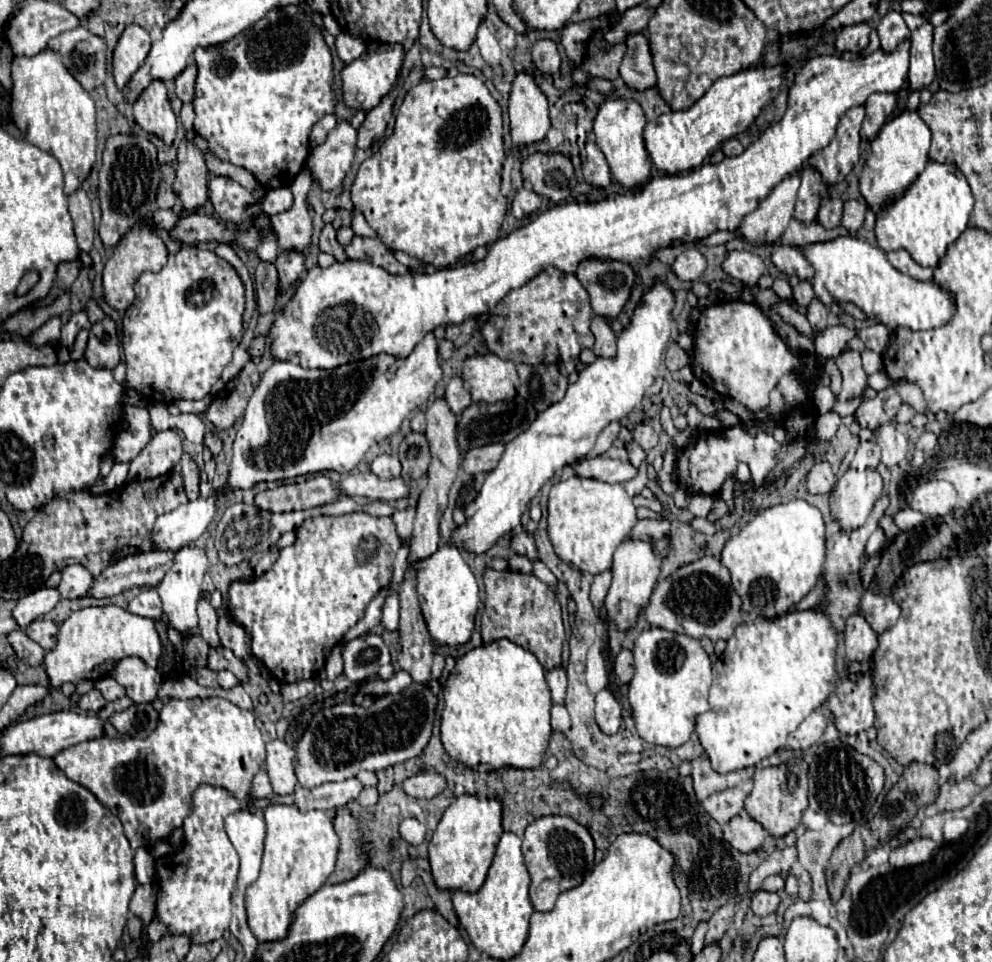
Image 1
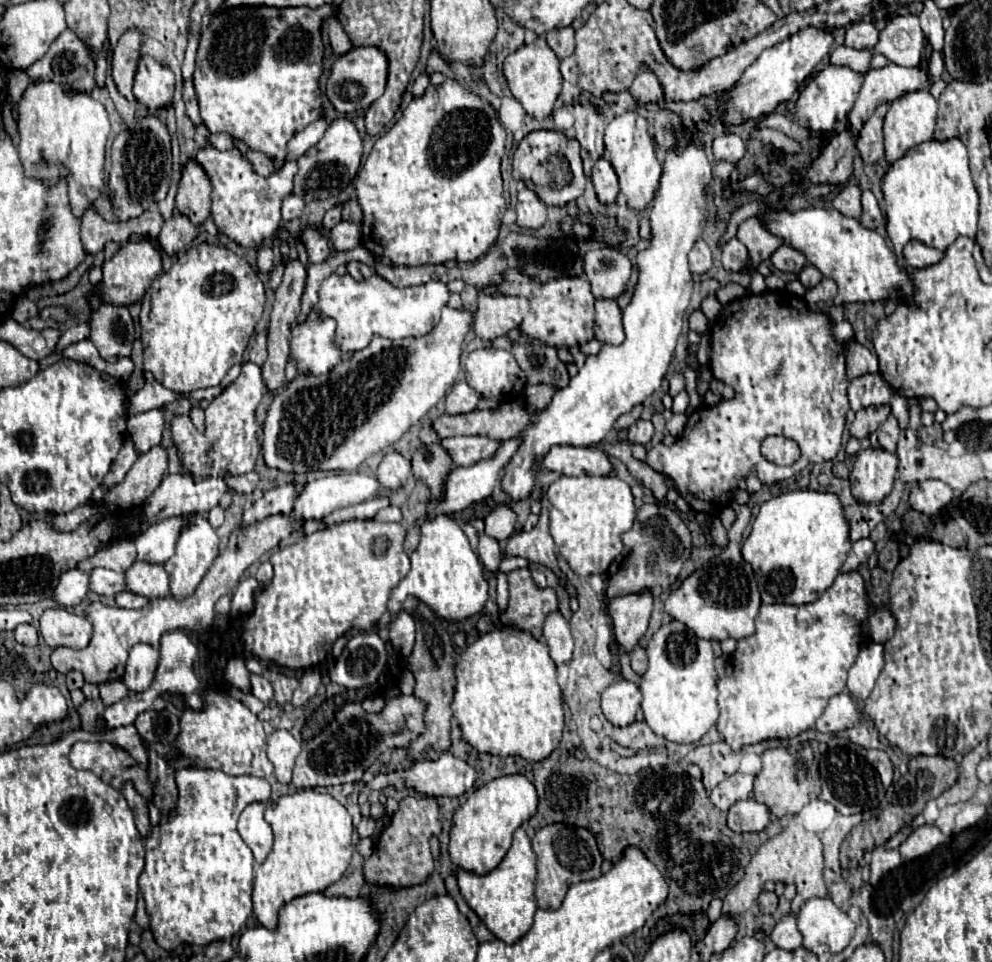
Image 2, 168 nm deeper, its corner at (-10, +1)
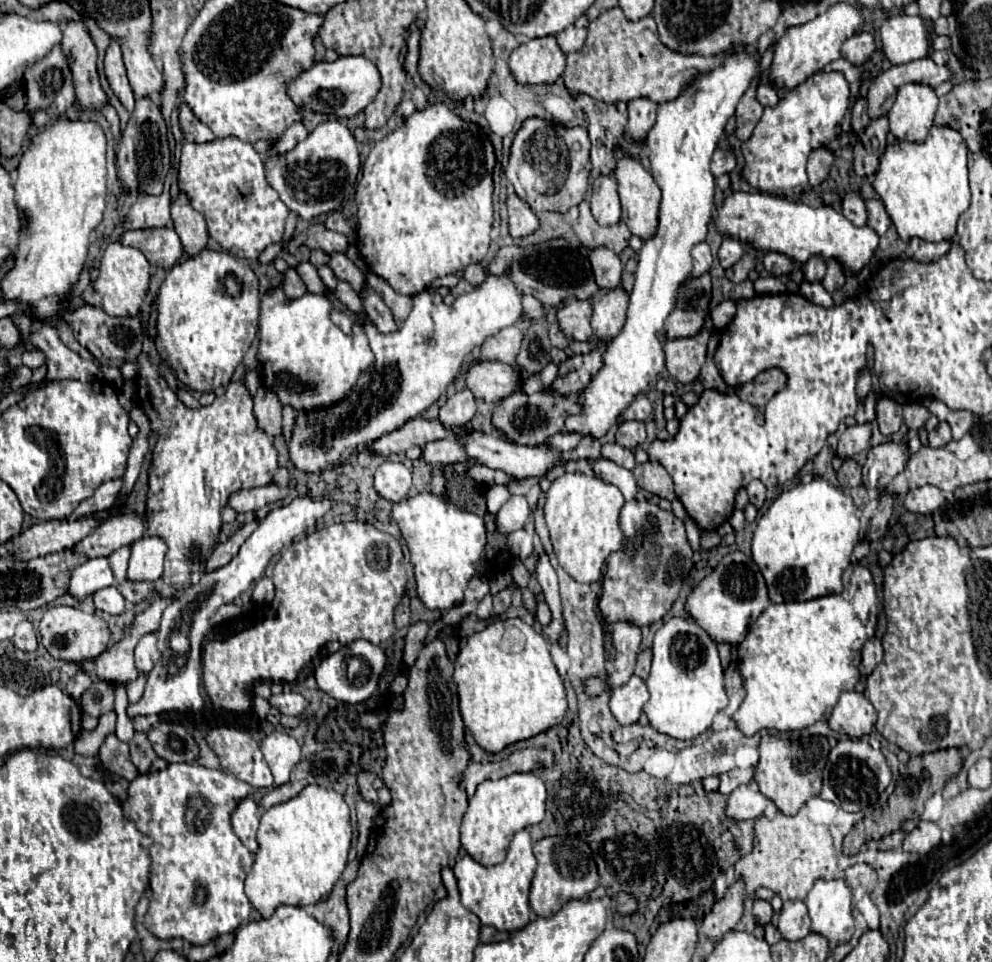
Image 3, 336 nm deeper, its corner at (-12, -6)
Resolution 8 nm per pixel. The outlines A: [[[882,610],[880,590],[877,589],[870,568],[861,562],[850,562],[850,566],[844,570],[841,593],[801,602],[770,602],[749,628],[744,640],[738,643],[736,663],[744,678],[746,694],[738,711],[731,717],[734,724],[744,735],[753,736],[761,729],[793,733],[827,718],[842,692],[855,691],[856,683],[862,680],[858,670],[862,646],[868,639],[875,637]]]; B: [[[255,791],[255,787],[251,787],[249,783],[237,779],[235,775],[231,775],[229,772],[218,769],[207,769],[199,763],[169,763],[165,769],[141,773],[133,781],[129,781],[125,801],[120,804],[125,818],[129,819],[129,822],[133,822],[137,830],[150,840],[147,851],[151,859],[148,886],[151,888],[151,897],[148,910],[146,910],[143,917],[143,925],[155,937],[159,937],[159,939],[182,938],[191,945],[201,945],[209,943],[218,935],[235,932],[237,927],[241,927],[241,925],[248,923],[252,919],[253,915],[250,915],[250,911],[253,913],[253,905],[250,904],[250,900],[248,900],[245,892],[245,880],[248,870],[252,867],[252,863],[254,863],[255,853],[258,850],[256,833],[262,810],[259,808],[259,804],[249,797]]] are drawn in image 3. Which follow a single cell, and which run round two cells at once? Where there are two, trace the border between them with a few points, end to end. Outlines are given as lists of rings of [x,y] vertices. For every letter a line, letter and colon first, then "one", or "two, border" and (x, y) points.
A: one
B: two, border (248, 796), (245, 796), (231, 810), (230, 824), (239, 840), (254, 854)

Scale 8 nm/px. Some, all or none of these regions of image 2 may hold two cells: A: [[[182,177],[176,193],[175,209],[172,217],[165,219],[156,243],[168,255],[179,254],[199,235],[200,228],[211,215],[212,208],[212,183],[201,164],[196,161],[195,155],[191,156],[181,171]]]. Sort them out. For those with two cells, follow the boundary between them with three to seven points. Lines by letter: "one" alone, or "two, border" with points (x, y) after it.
A: two, border (176, 212), (183, 213), (200, 227)

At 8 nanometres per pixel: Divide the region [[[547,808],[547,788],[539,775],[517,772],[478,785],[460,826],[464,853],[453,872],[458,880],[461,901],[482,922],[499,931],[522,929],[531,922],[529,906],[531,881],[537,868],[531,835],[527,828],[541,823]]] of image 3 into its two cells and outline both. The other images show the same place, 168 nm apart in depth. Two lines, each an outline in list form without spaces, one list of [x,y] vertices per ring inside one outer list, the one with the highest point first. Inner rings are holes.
[[[517,772],[498,780],[484,781],[478,785],[460,826],[460,838],[465,854],[474,857],[485,866],[502,863],[506,859],[508,845],[515,833],[541,823],[547,808],[547,788],[539,775],[533,772]]]
[[[525,828],[515,833],[508,845],[506,859],[502,863],[485,866],[465,853],[457,858],[453,872],[458,880],[461,901],[466,909],[480,918],[482,926],[488,925],[499,931],[513,932],[522,929],[533,919],[529,906],[531,881],[537,868],[533,844],[531,835]]]

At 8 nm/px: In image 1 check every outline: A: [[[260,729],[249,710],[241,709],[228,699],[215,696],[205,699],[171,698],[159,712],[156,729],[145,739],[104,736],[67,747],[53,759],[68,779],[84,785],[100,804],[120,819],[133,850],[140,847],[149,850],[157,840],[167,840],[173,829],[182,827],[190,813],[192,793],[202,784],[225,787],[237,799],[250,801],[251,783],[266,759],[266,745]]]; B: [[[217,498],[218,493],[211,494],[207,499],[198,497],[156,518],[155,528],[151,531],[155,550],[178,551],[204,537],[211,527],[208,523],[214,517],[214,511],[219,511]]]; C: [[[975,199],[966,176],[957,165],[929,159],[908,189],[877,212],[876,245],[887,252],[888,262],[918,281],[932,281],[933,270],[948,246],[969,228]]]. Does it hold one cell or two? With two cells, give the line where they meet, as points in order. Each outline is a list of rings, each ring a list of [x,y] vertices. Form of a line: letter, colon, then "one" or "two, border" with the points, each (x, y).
A: one
B: one
C: two, border (887, 252), (903, 248), (918, 263), (933, 269)

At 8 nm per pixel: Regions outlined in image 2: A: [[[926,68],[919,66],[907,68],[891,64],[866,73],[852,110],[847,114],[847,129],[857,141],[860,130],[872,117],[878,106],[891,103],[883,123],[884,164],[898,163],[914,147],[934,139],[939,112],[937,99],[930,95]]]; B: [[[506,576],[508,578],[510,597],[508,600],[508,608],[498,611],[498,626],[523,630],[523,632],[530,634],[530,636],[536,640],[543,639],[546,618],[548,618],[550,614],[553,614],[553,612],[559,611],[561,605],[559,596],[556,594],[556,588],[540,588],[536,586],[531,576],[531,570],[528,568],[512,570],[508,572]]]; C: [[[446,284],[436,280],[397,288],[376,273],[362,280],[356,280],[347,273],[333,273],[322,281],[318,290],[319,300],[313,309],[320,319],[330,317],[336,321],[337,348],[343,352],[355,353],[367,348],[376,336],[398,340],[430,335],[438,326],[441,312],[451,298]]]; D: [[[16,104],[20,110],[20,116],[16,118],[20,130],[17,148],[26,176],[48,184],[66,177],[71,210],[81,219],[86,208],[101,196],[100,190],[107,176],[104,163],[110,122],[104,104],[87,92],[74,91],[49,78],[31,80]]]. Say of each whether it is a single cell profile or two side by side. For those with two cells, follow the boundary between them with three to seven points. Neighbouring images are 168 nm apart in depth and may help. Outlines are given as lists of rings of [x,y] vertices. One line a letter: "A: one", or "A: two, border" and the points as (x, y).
A: two, border (927, 88), (911, 91), (890, 102)
B: one
C: one
D: one

